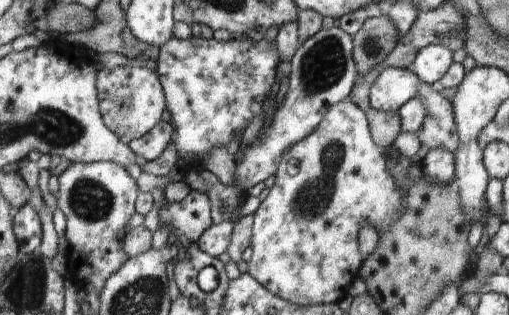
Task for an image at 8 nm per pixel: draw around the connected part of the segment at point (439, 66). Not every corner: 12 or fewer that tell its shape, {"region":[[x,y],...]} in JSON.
{"region":[[428,45],[411,70],[422,83],[438,86],[453,64],[453,51]]}

